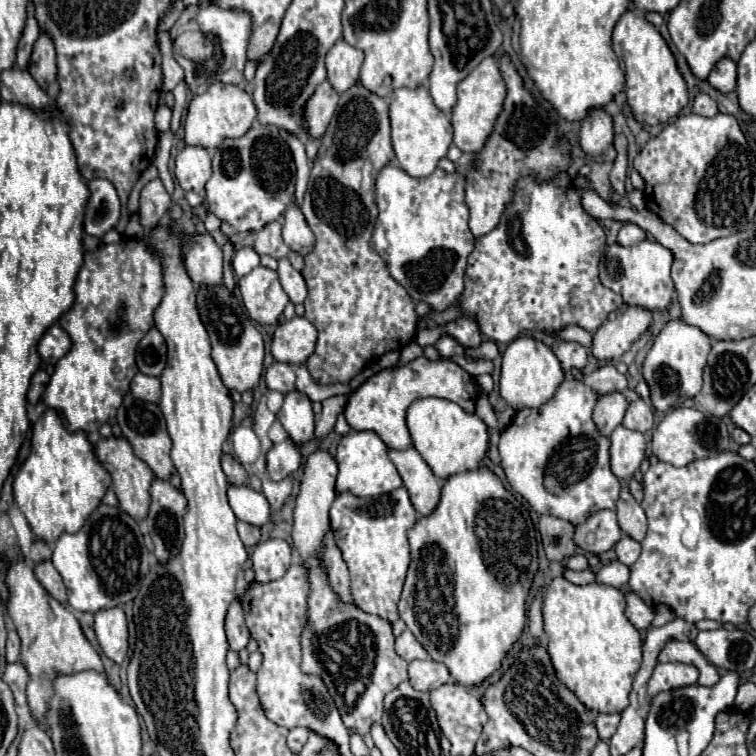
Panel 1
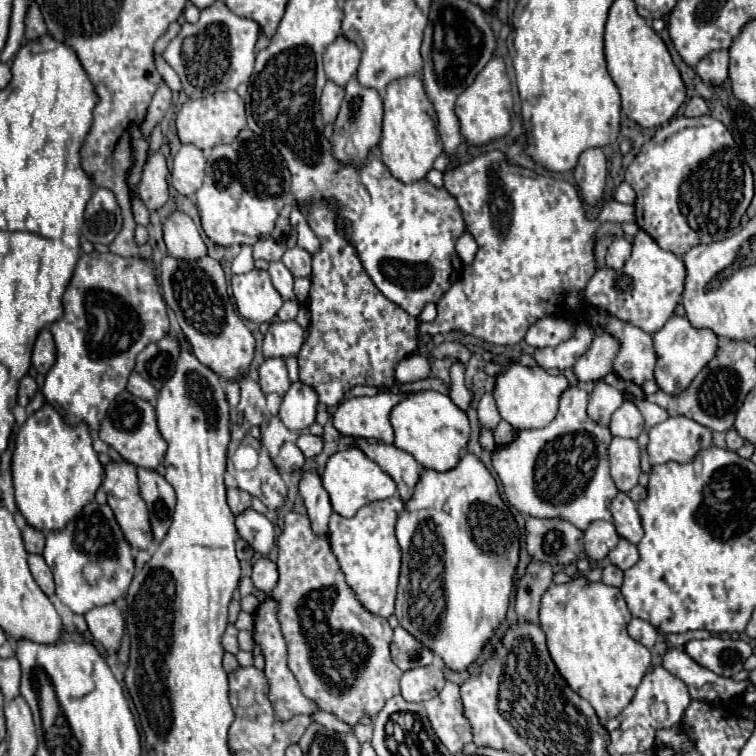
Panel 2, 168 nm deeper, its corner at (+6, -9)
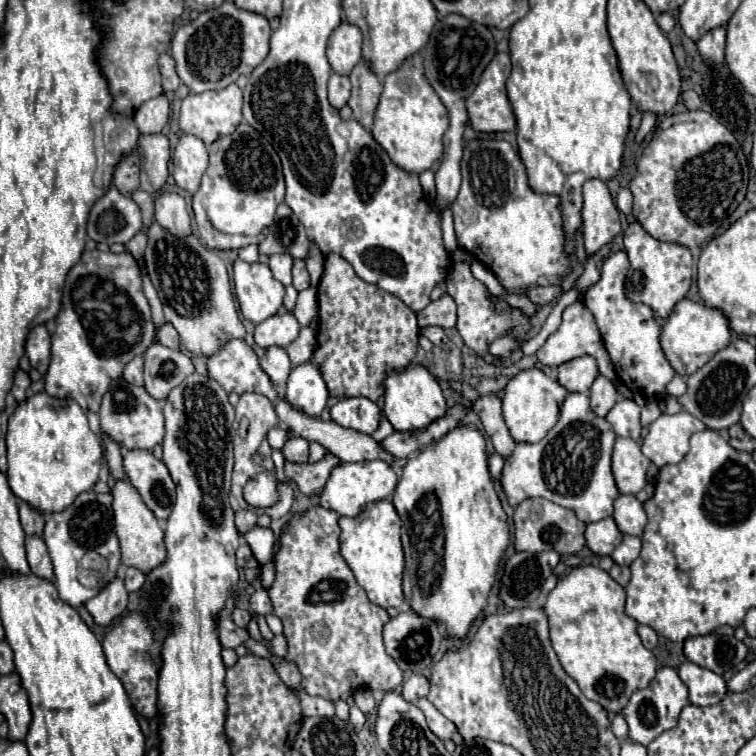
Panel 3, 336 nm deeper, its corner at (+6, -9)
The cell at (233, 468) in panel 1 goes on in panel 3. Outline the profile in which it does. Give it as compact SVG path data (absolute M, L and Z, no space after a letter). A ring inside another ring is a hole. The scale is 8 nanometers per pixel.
M238 510L236 512L236 528L240 534L248 532L254 526L256 526L256 514L252 510Z

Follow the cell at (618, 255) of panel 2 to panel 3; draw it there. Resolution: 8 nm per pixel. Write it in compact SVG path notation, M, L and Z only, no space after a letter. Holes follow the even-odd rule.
M624 250L612 252L602 266L600 280L586 292L584 304L594 314L598 330L602 334L604 348L610 354L616 374L630 390L642 390L650 396L664 396L666 384L674 378L674 368L666 360L658 342L662 324L654 320L654 314L644 304L634 304L624 296L624 278L628 272L628 256Z

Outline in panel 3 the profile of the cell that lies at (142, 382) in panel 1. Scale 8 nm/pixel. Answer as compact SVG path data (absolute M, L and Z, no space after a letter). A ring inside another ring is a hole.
M136 356L134 360L130 360L124 368L124 380L128 380L128 384L136 384L136 386L144 386L144 378L142 378L142 356Z

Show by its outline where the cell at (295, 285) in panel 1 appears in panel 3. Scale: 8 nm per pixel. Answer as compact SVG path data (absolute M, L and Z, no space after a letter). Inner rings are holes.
M274 254L274 256L270 256L270 264L268 266L272 270L272 276L278 282L282 282L284 286L292 284L292 274L290 274L290 270L292 270L292 256L288 256L288 254Z

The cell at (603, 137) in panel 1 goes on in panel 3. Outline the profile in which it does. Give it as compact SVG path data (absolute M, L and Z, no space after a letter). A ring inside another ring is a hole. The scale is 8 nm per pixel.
M600 178L586 180L582 186L582 196L584 246L586 254L594 254L602 246L612 242L612 238L620 232L620 212L612 202L606 182L602 182Z

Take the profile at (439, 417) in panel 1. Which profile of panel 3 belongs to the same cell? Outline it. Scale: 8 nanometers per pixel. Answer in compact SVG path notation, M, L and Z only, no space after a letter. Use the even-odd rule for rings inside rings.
M414 366L414 368L406 368L404 372L390 374L384 386L386 386L384 416L398 432L420 432L428 428L428 424L432 424L436 416L444 416L444 408L448 408L446 398L440 390L440 384L422 366Z

